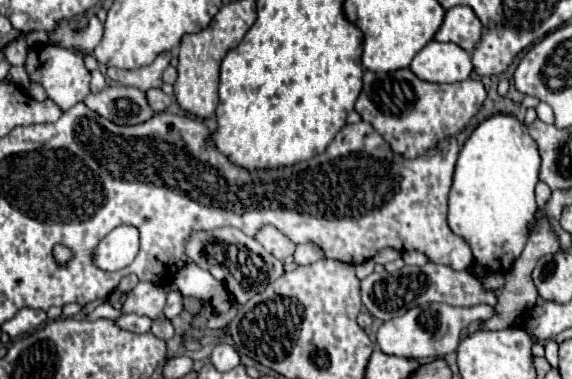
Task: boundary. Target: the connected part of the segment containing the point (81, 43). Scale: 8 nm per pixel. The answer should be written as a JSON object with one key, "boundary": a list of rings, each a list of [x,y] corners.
{"boundary":[[[75,16],[73,20],[61,22],[59,28],[53,30],[49,42],[89,54],[101,42],[101,36],[103,24],[97,20],[97,16]]]}

